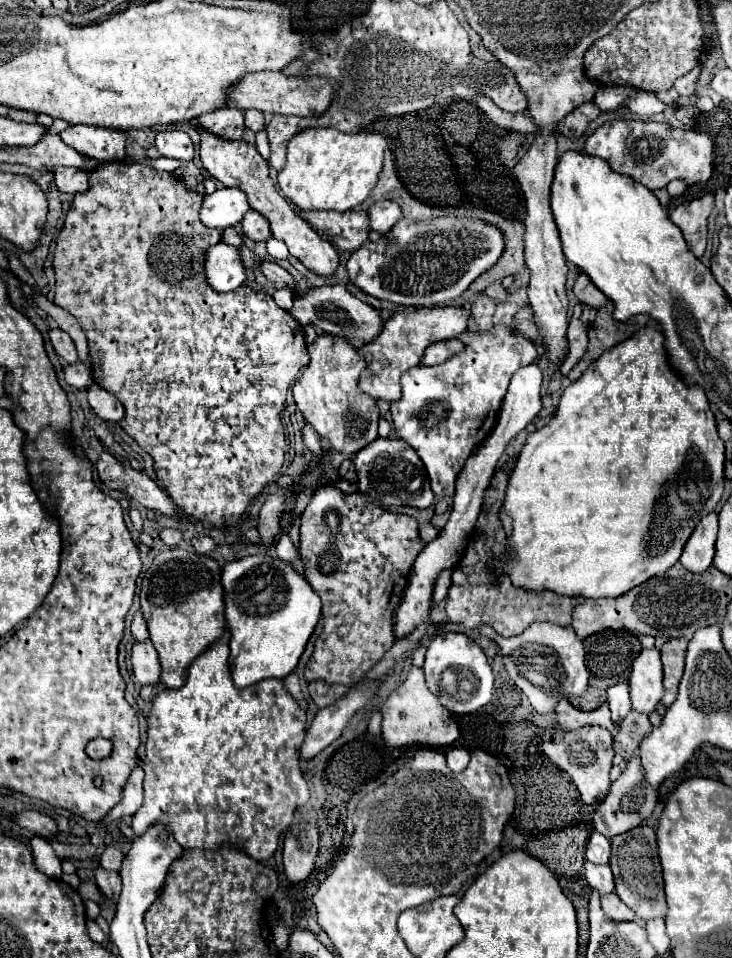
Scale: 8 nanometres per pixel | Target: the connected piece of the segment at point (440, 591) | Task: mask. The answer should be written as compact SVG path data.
M443 570L436 578L436 586L434 586L434 602L440 602L442 598L446 598L448 588L452 586L453 571Z

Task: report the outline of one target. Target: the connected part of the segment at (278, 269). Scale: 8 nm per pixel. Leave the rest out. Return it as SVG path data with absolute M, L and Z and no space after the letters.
M266 260L262 262L260 270L262 270L262 274L264 274L272 284L276 284L276 286L288 286L288 288L294 292L294 296L298 296L294 276L292 276L288 270L284 270L282 266L278 266L278 264L274 264L274 262L266 262Z

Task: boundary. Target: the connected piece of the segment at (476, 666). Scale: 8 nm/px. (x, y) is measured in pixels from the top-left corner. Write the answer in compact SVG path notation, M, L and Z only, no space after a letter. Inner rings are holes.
M446 632L432 640L432 644L428 646L428 652L426 652L424 674L426 674L426 684L432 690L432 694L436 694L440 704L454 714L476 712L478 708L488 704L492 698L494 676L492 676L492 668L486 660L486 654L472 638L468 638L462 632ZM448 672L452 672L450 682L454 682L454 684L446 682Z

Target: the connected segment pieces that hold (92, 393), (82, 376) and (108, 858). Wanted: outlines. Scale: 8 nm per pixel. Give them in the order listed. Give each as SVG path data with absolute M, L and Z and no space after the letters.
M98 384L88 388L88 402L104 422L120 422L124 418L124 406Z
M82 362L70 364L64 368L66 374L66 382L76 388L76 390L86 390L94 380L92 380L92 370L88 366L84 366Z
M112 844L112 846L108 846L108 848L104 850L104 854L102 854L102 858L100 858L100 866L106 868L106 870L118 872L120 866L122 866L122 858L124 858L124 856L122 856L120 846L118 846L118 844Z

